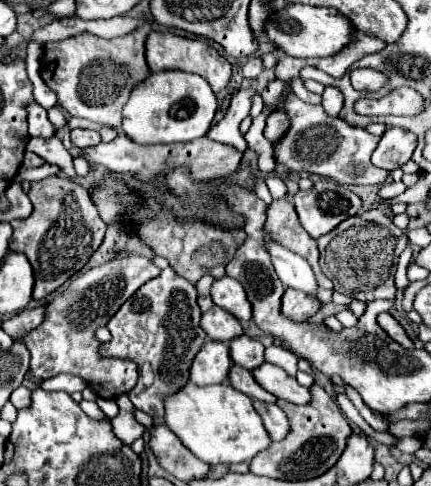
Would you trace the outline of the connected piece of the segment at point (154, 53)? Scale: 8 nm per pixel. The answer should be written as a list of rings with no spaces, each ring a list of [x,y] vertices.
[[[152,31],[146,39],[146,63],[152,71],[162,71],[162,69],[182,69],[182,71],[190,71],[190,73],[198,73],[202,75],[214,93],[218,93],[220,89],[224,89],[230,81],[232,75],[232,65],[208,43],[202,43],[198,39],[186,39],[186,37],[178,37],[172,33],[160,33],[160,31]]]

